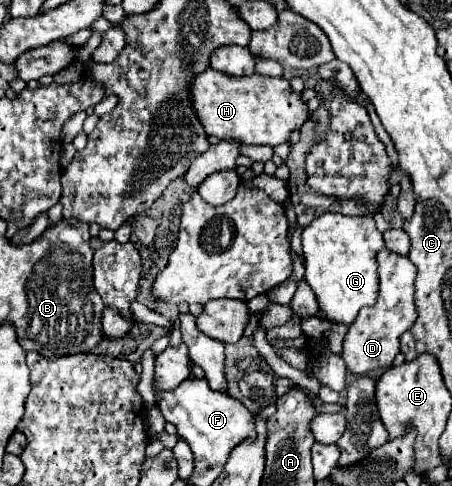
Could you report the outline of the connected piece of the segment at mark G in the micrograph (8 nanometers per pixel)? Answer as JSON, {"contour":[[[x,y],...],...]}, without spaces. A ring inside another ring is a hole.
{"contour":[[[323,213],[303,229],[303,255],[305,255],[305,281],[311,285],[319,307],[331,323],[351,325],[365,305],[377,301],[377,267],[375,253],[385,245],[383,233],[375,227],[373,217],[349,217],[341,213]]]}

